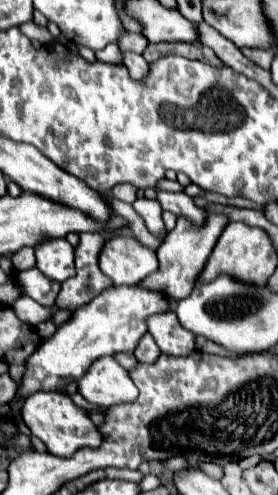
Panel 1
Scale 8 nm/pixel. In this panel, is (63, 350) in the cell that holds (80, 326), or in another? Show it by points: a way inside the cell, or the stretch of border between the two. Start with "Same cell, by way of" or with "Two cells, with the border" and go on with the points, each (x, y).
Same cell, by way of (75, 339)

